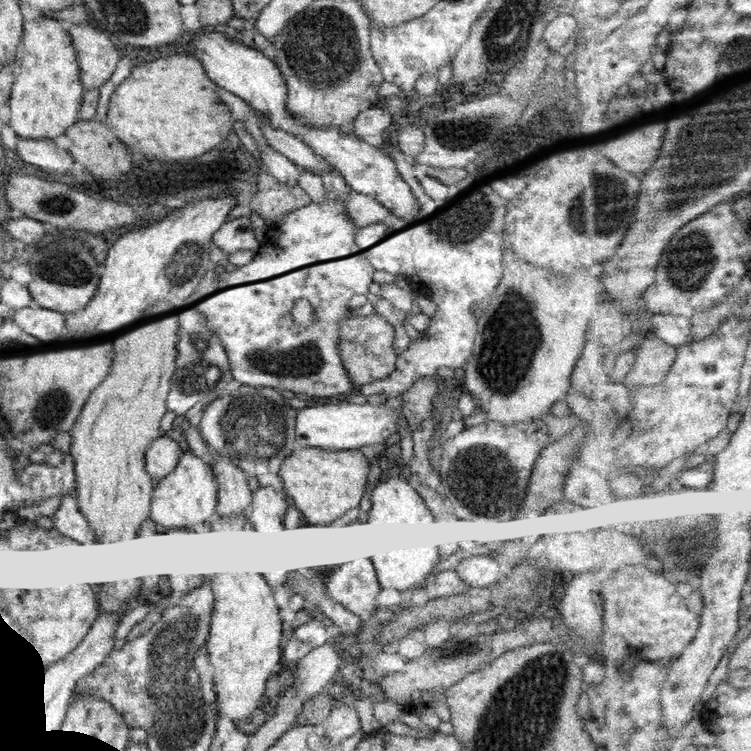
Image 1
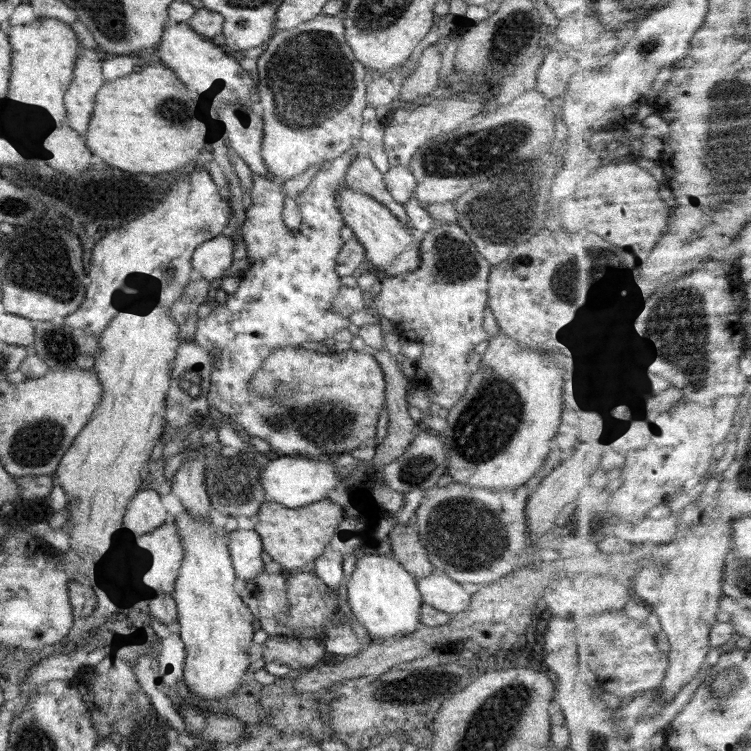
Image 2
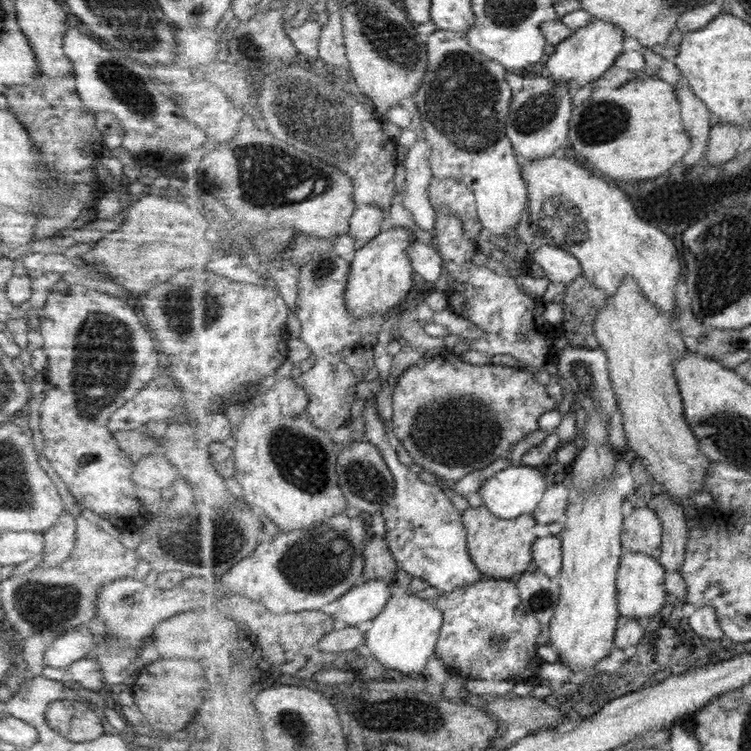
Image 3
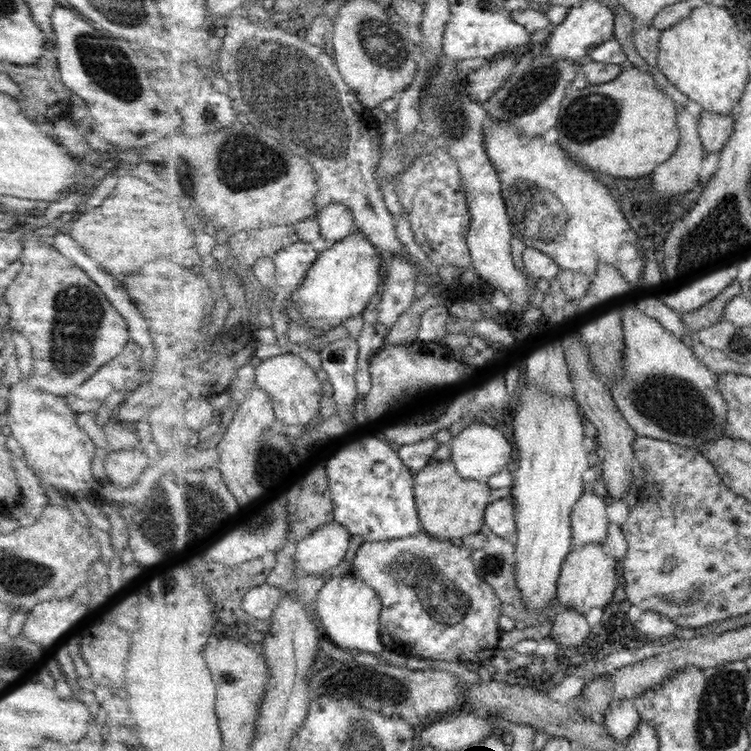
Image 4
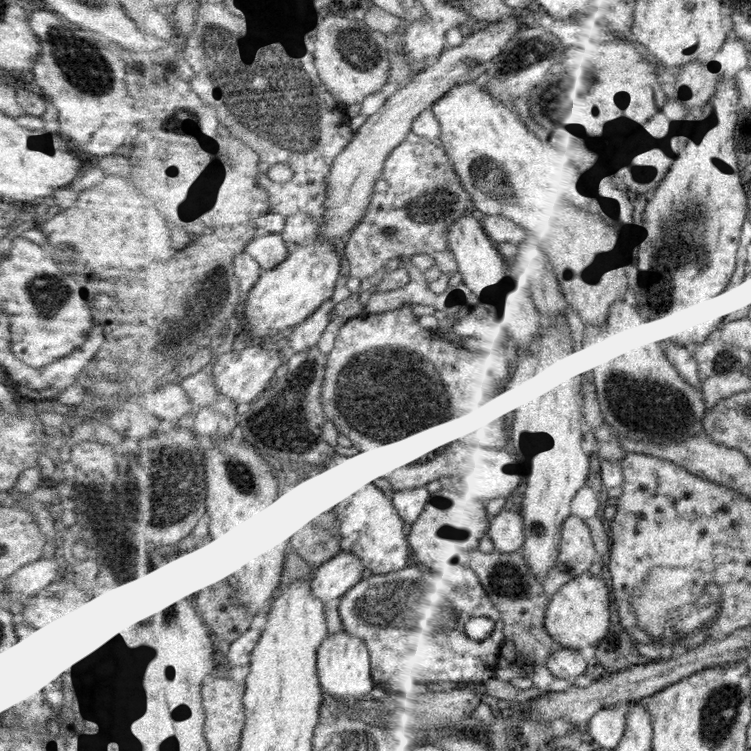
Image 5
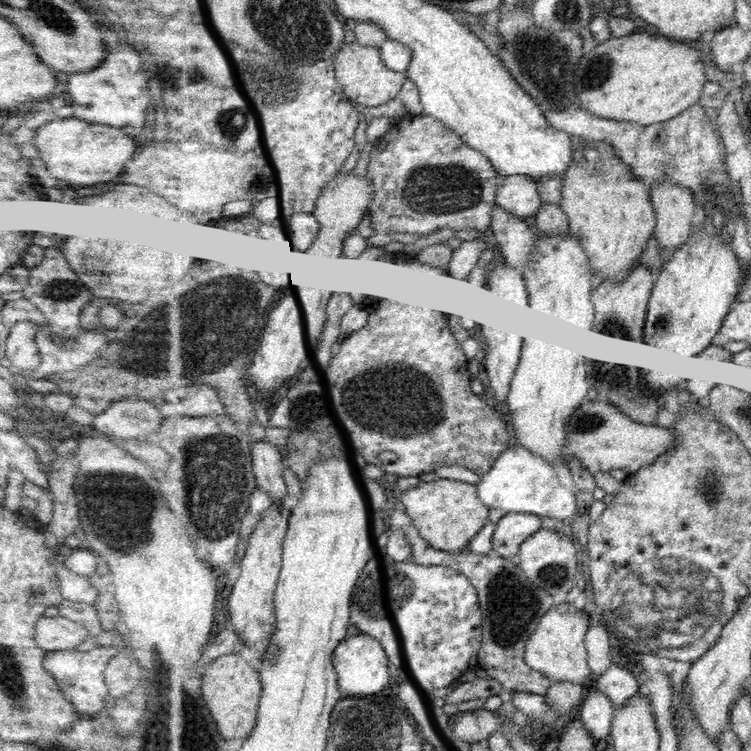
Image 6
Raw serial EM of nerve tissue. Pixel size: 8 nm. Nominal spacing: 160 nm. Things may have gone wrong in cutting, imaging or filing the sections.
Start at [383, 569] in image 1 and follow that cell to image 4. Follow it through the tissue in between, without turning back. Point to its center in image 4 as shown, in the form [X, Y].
[348, 608]

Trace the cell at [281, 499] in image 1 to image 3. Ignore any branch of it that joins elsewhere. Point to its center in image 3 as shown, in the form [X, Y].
[548, 550]

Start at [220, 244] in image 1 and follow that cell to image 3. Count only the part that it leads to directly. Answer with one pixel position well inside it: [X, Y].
[560, 267]

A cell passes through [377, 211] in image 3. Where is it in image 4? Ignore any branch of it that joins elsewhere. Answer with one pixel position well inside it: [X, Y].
[338, 222]

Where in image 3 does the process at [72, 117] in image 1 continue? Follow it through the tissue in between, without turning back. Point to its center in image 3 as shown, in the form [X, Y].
[722, 64]

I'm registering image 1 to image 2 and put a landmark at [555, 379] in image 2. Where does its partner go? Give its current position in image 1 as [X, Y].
[568, 319]

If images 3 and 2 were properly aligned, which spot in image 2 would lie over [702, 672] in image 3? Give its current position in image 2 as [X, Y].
[93, 664]

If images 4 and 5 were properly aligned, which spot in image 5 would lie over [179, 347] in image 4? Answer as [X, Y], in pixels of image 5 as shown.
[151, 339]

